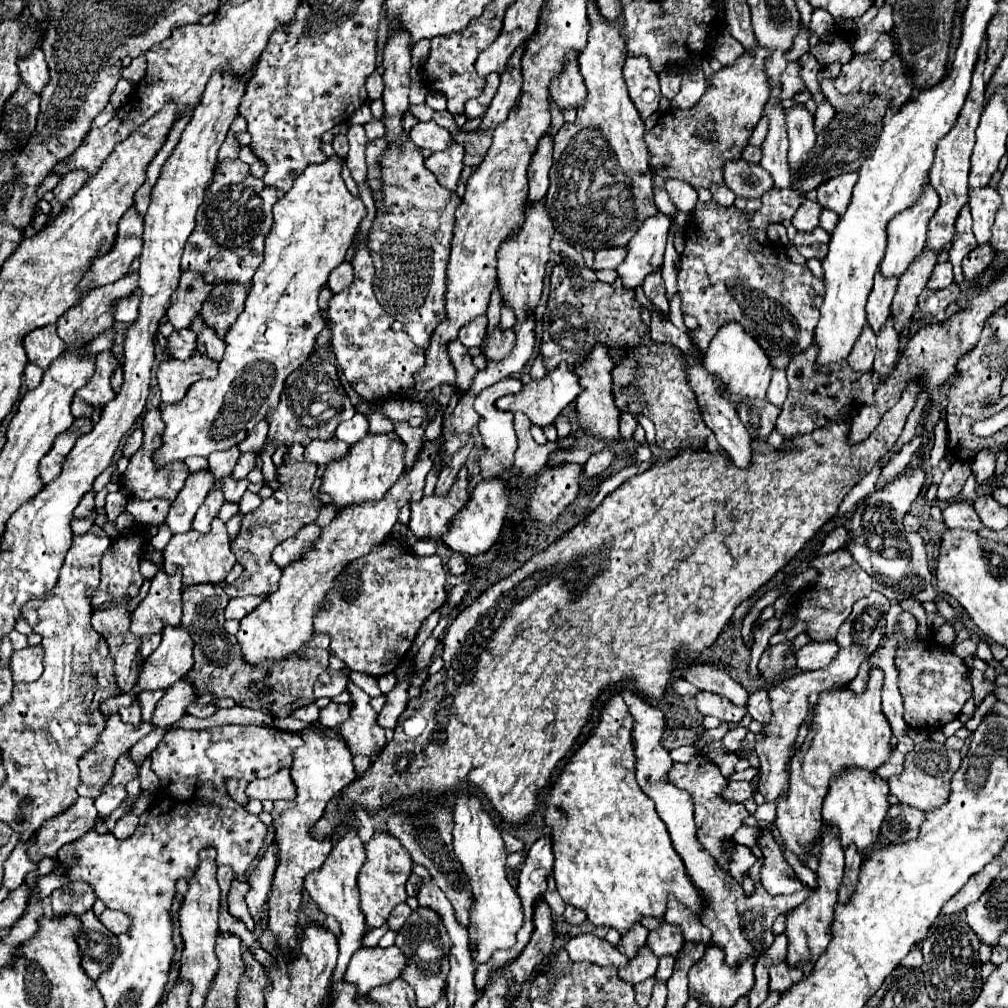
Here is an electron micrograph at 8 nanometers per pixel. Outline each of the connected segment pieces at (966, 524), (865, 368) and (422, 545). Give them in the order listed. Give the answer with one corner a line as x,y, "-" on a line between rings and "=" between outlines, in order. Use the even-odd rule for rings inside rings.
966,500
950,502
942,514
944,514
944,524
948,528
960,528
960,530
970,530
970,532
980,532
984,528
980,518
976,516
976,510
=
866,324
860,340
854,344
850,356
848,356
848,364
854,372
864,374
864,372
872,372
872,360
876,354
876,334
872,332
872,328
=
421,540
417,541
411,548
415,555
420,557
434,555
436,553
438,541
437,540

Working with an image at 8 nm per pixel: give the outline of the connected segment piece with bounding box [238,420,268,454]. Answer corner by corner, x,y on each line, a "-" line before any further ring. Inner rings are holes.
262,420
262,422
258,422
256,428
248,434
248,438
238,444
238,446
240,446
240,452
242,452
242,454
244,454
244,452
256,452
256,454
258,454
258,452
262,450
264,442
266,442
266,434
268,434
268,424
266,424
266,420

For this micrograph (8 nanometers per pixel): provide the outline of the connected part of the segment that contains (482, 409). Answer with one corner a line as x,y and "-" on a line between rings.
506,376
504,380
492,384
490,388
482,390
478,396
476,396
476,412
482,416
478,428
480,428
480,434
484,438
484,444
486,444
486,454
480,458
480,468
482,468
482,478
494,478
498,476
504,468
512,466
514,462
514,452
516,452
516,432
514,430
514,418
512,418
512,412
496,410
494,402
506,394
516,394
522,390
522,382
514,376

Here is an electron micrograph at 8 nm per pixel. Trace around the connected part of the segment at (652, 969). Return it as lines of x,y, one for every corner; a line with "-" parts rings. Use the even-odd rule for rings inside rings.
640,948
638,956
634,960
628,962
628,966
620,968
620,978
628,984
638,984
638,982
644,982
648,978
654,978
656,974
656,968
658,968
658,958
652,954
650,948

